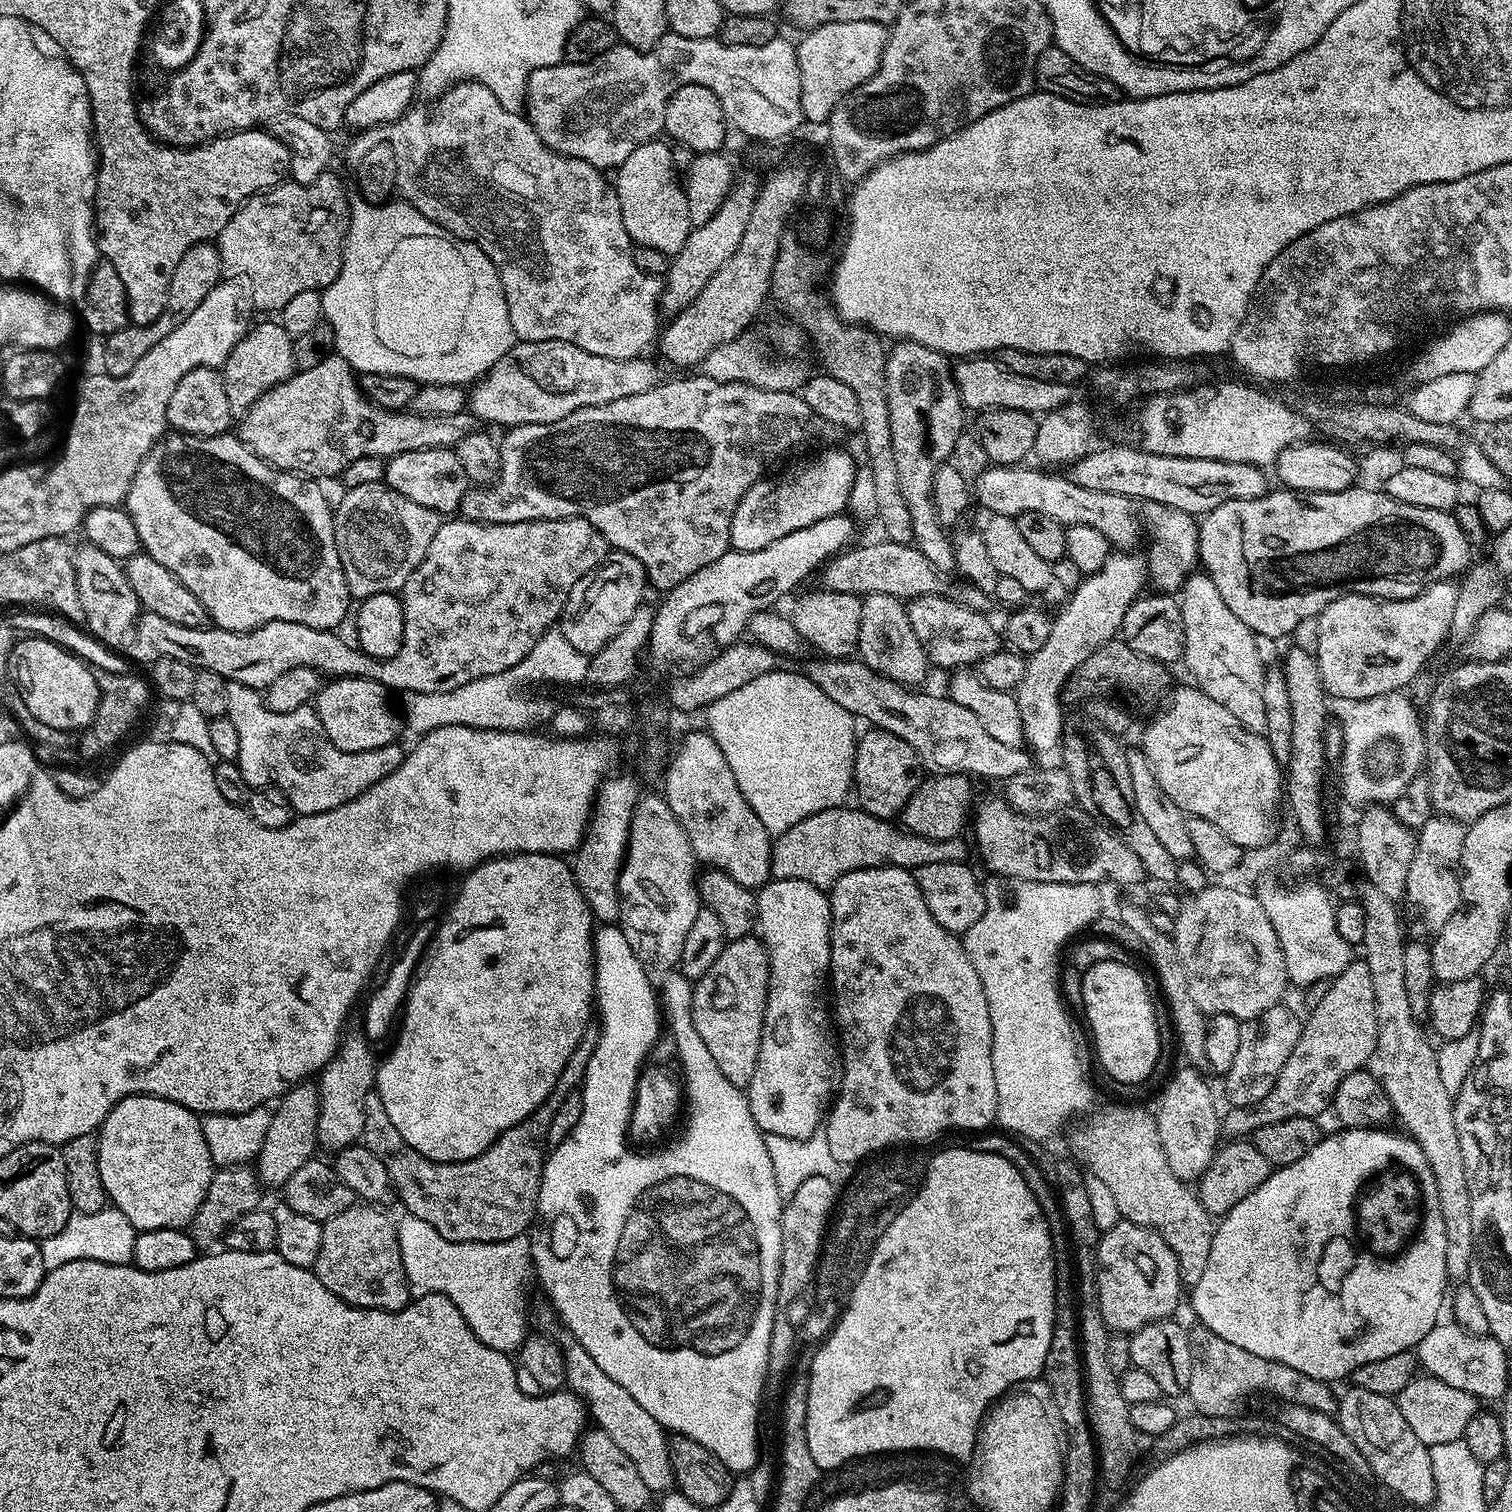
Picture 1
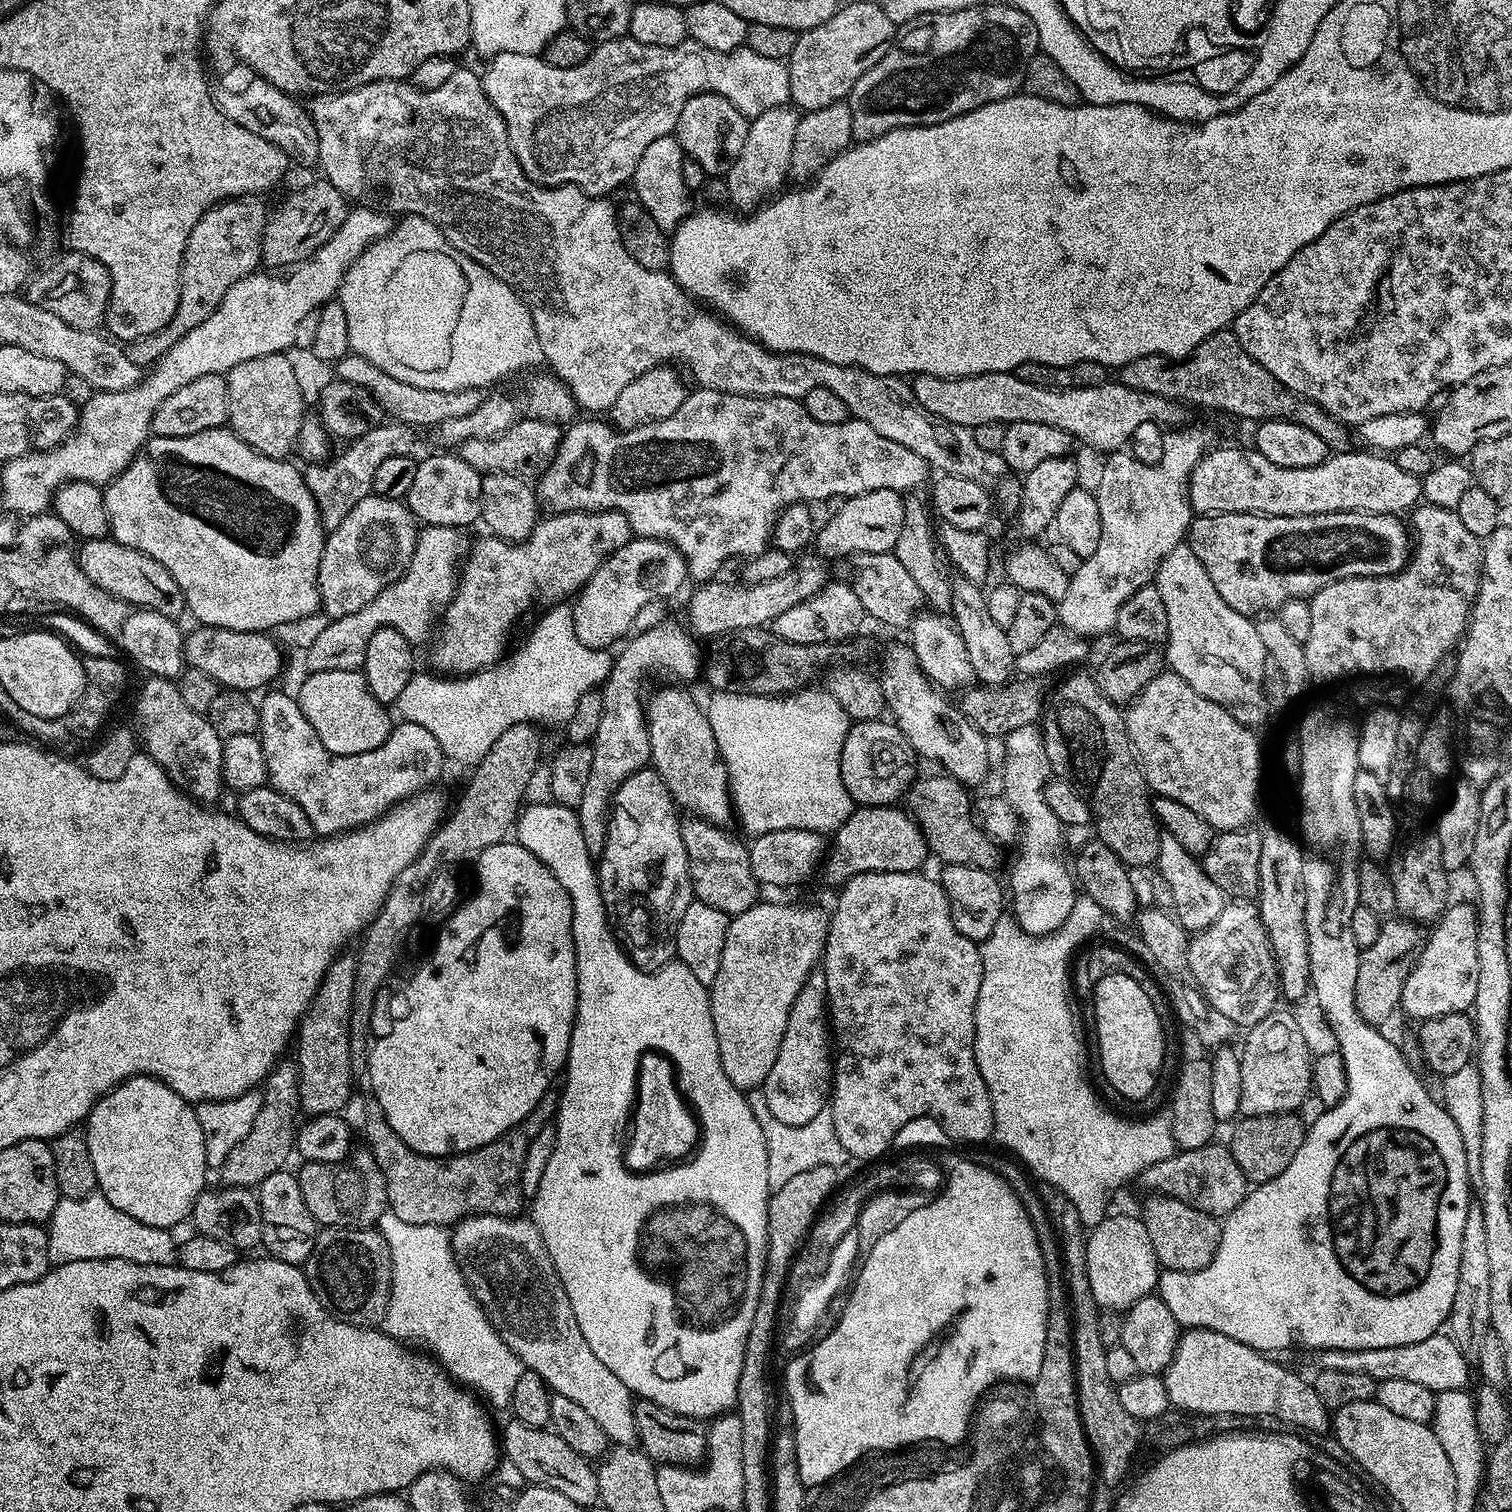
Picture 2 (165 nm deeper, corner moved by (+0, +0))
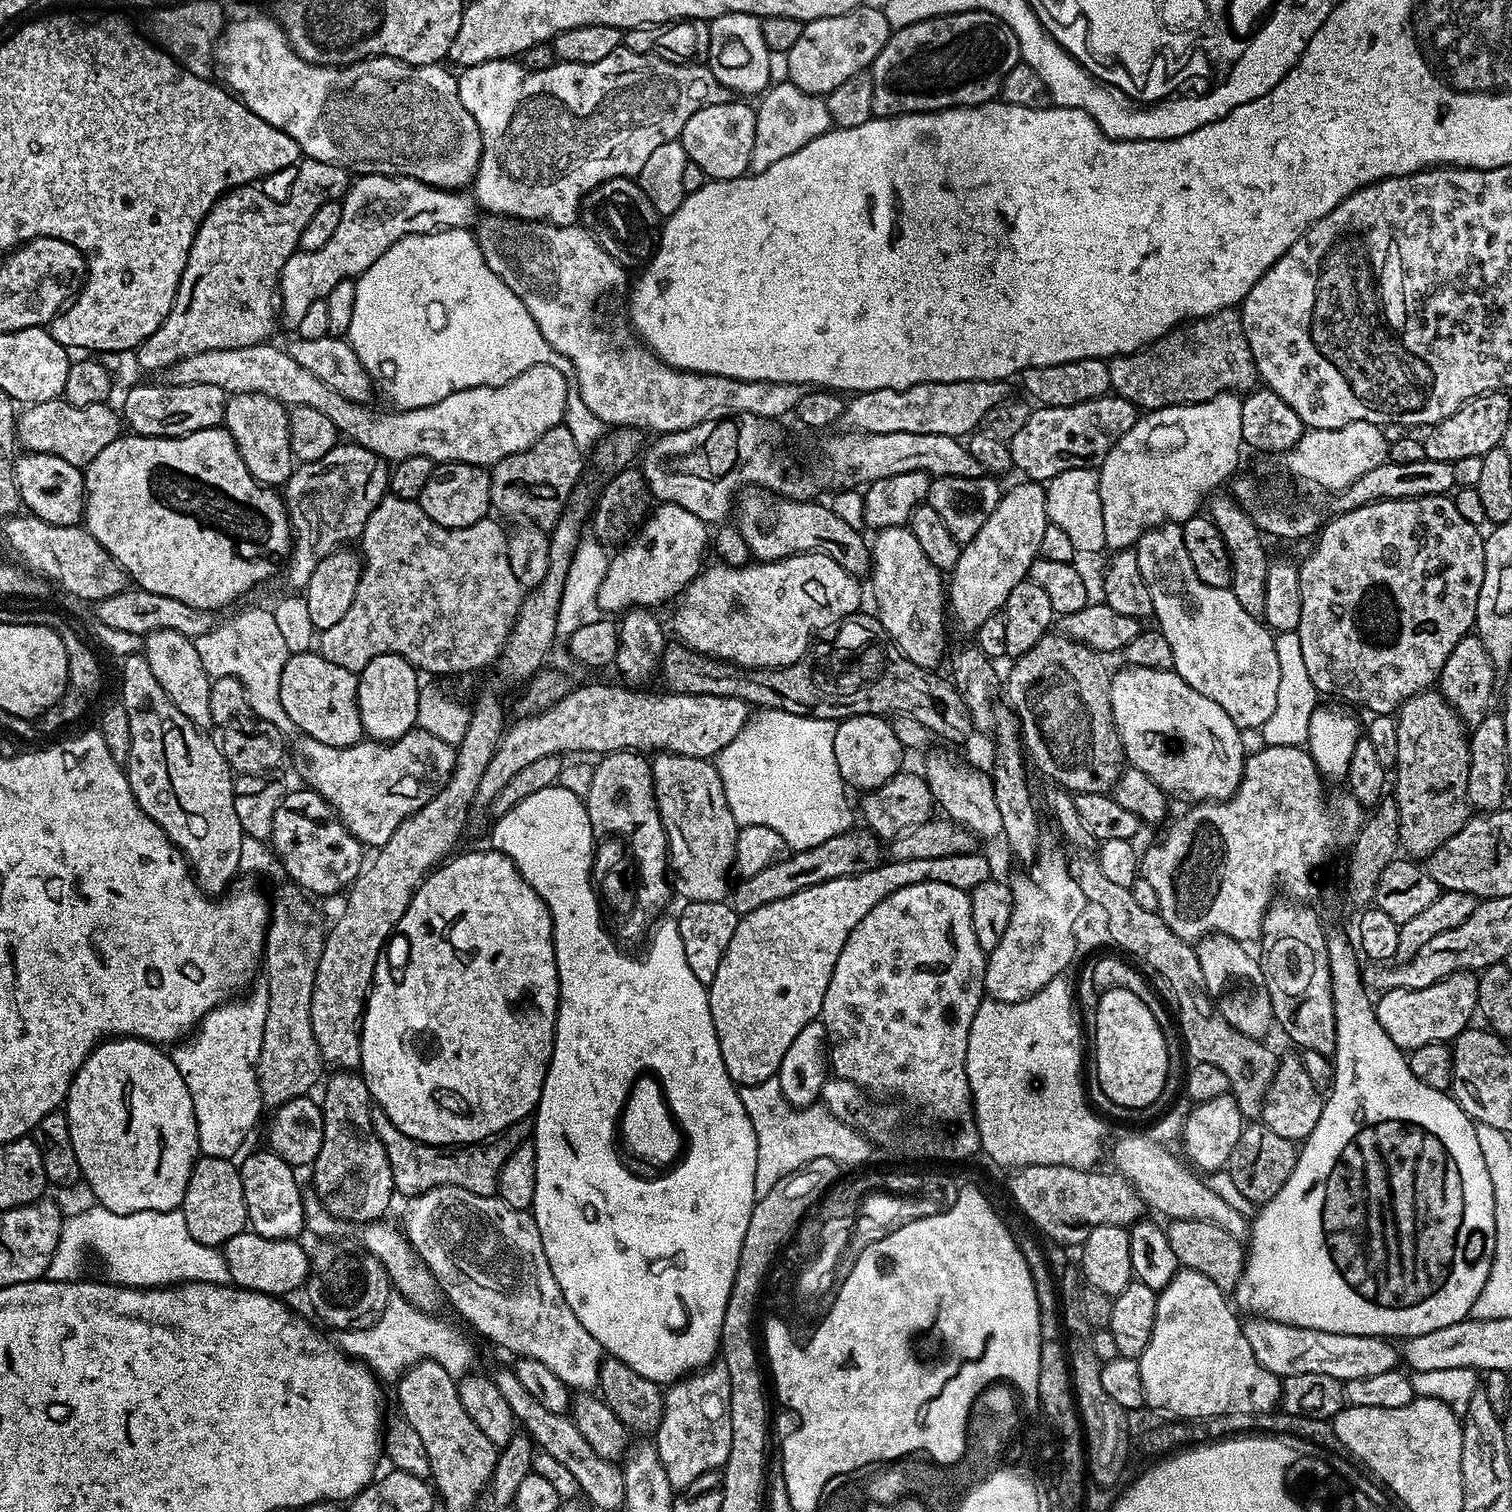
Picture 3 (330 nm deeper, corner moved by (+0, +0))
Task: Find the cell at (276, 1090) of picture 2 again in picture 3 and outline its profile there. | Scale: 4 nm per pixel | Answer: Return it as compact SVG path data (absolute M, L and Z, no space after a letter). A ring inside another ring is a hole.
M291 882L285 885L271 907L264 946L266 972L268 968L268 1009L256 1073L260 1098L268 1110L309 1095L313 1091L311 1088L321 1083L320 1071L326 1068L310 1022L310 998L314 998L314 978L318 974L318 964L322 962L326 924L320 921L315 906L311 904L313 901L297 885Z

